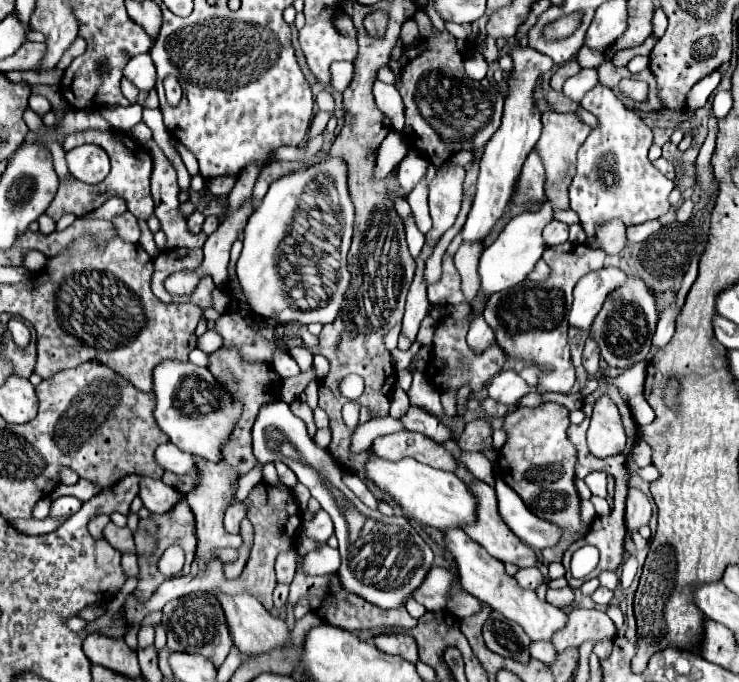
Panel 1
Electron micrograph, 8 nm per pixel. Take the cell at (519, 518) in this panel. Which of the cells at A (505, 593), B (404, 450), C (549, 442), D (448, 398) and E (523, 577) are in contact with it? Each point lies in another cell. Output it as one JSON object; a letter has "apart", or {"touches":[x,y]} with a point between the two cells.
{"A":"apart","B":"apart","C":{"touches":[532,512]},"D":"apart","E":"apart"}

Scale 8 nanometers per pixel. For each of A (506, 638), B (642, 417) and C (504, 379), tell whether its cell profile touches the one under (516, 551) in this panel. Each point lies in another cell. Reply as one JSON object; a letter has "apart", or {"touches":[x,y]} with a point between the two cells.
{"A":"apart","B":"apart","C":"apart"}

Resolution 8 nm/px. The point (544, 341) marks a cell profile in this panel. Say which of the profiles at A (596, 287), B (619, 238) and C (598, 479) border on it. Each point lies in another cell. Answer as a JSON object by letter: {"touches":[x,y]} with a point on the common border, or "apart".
{"A":{"touches":[572,292]},"B":{"touches":[602,251]},"C":"apart"}

